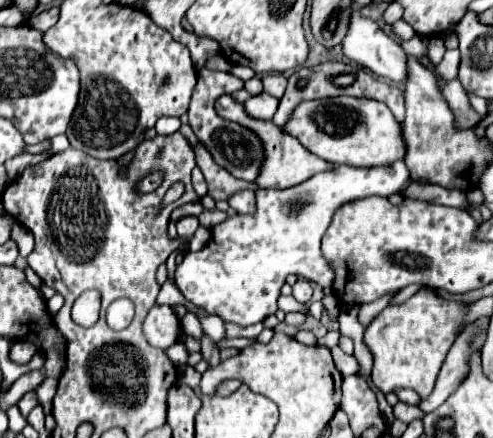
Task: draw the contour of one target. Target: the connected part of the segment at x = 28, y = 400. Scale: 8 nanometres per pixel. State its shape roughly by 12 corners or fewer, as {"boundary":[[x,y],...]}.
{"boundary":[[27,392],[19,402],[21,414],[27,418],[37,398],[33,392]]}

